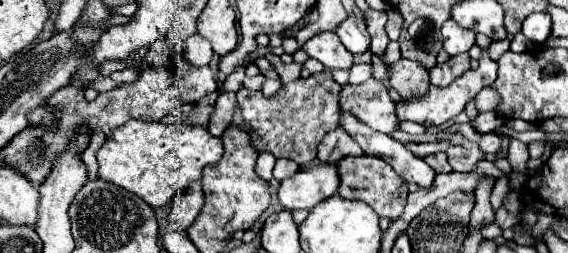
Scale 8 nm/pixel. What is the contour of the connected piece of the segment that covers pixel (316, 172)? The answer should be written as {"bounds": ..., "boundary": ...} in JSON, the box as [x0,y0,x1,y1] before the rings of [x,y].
{"bounds":[279,163,339,209],"boundary":[[[335,163],[309,165],[293,177],[281,181],[279,201],[285,209],[313,209],[317,203],[335,195],[339,189],[339,171]]]}

